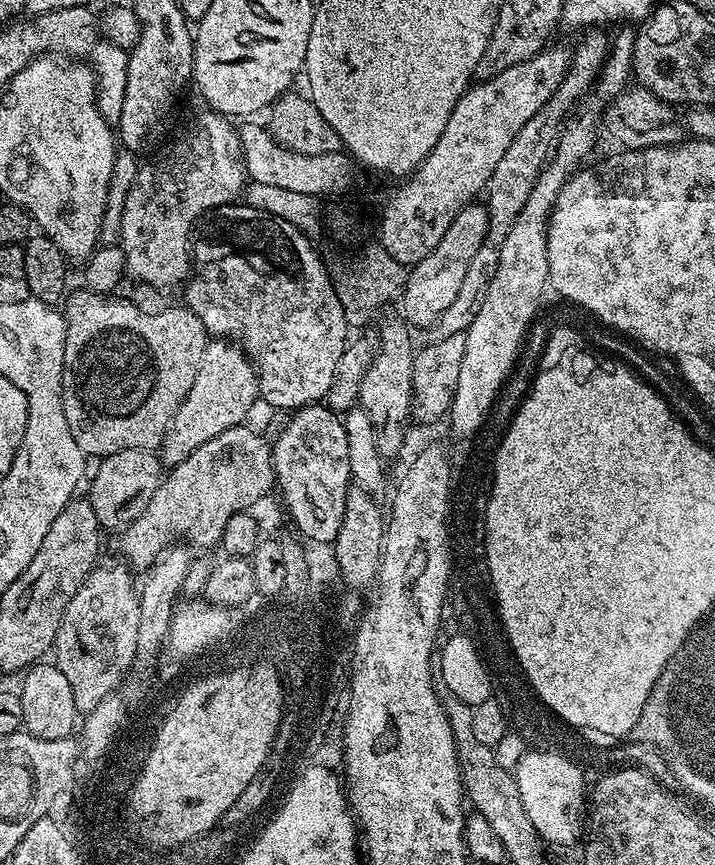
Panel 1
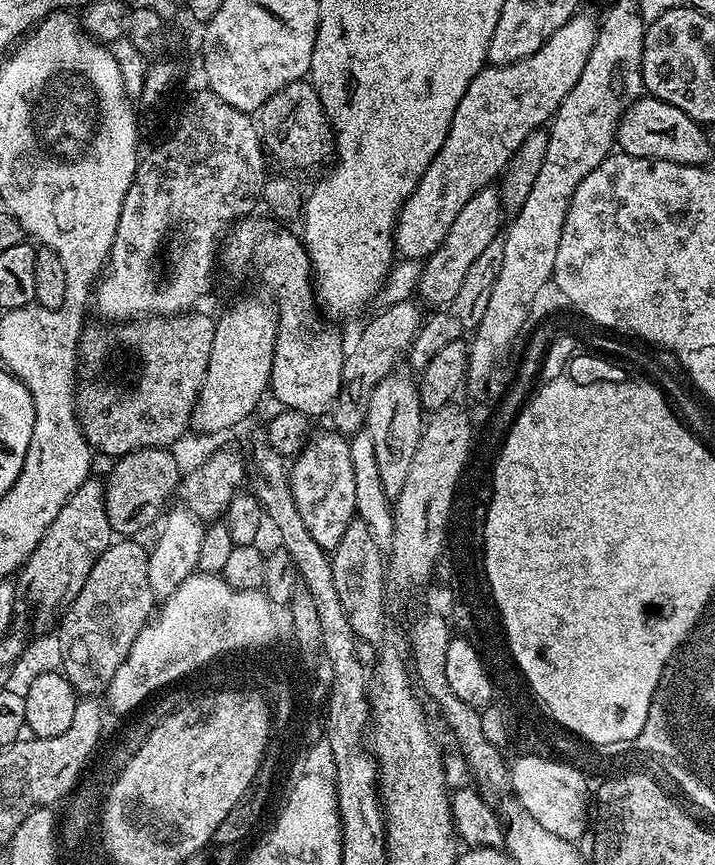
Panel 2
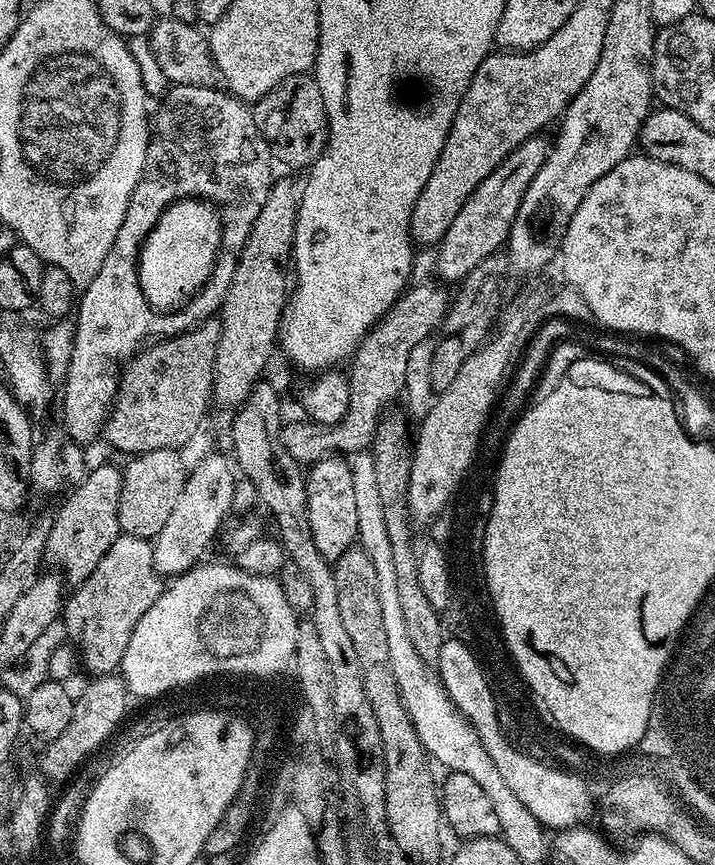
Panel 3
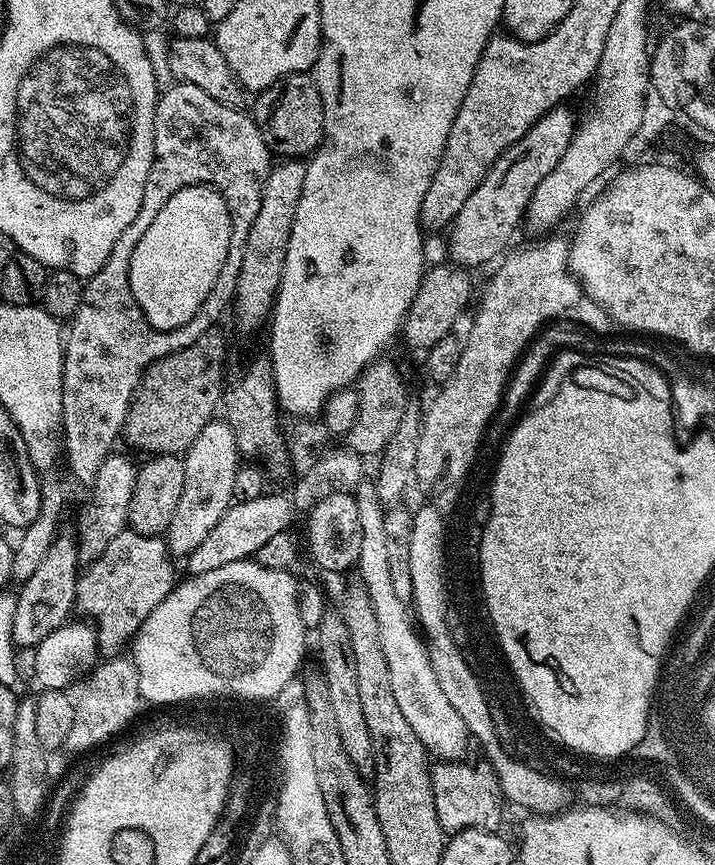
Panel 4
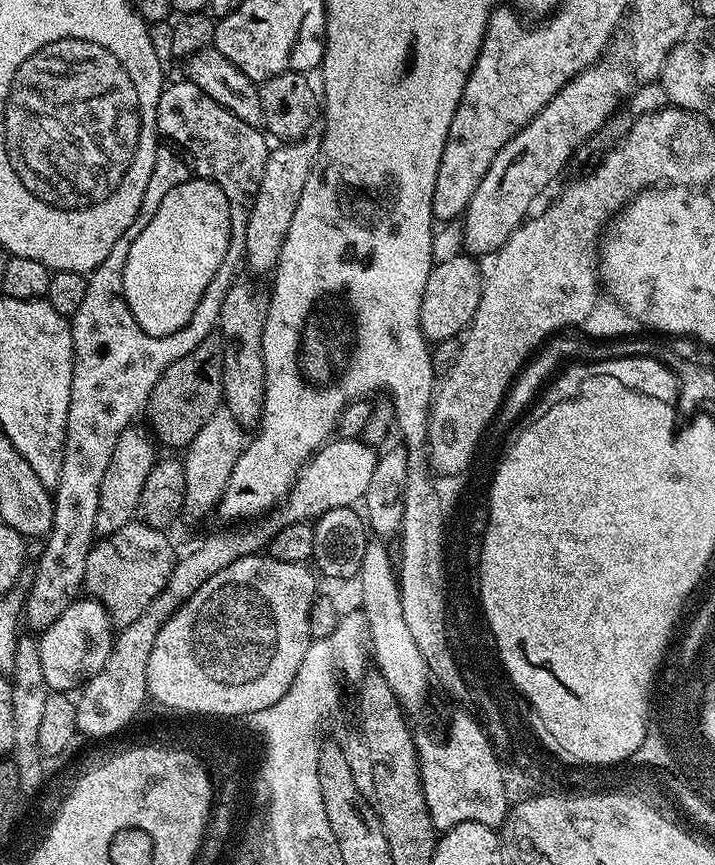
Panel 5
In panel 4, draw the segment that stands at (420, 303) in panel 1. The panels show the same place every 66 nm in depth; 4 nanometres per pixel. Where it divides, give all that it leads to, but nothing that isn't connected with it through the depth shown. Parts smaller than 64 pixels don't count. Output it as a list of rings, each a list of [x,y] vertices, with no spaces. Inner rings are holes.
[[[568,106],[552,108],[542,118],[538,118],[538,122],[534,122],[534,126],[530,126],[530,130],[526,130],[526,134],[522,134],[514,146],[504,151],[494,166],[490,166],[478,190],[466,198],[462,210],[458,210],[452,219],[446,239],[448,255],[453,265],[473,270],[479,264],[486,263],[491,256],[499,257],[509,247],[507,244],[511,242],[516,227],[520,228],[525,219],[535,187],[558,165],[562,154],[566,153],[577,123],[577,117],[572,117]]]

